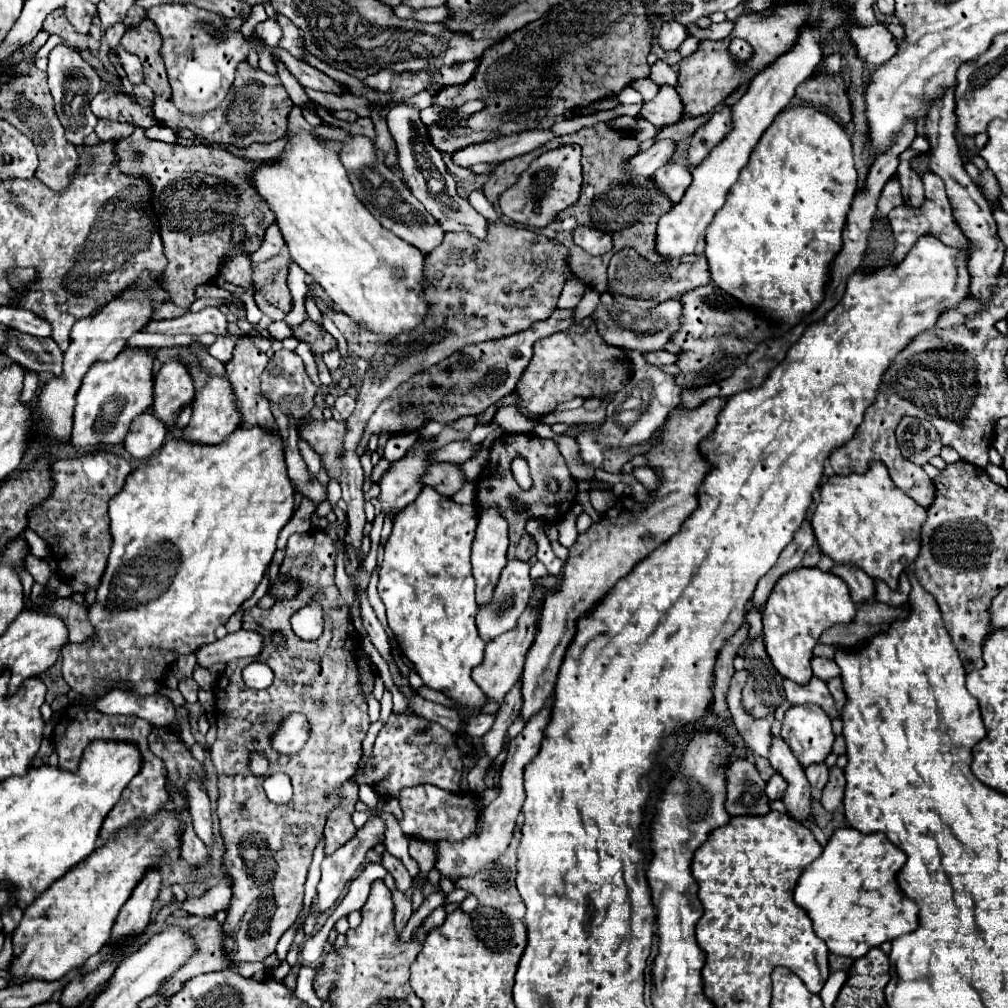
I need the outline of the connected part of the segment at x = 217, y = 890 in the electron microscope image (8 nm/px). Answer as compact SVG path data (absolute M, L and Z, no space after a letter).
M226 877L220 885L216 885L200 899L186 899L182 903L182 911L198 917L208 917L218 911L226 911L230 907L230 899L232 899L232 879Z

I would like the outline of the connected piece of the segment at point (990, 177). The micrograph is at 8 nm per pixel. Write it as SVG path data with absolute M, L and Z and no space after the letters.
M984 169L980 171L980 177L984 177L984 199L994 203L996 207L1000 205L998 203L998 197L1000 197L1000 187L998 187L998 181L994 177L994 173L990 169Z

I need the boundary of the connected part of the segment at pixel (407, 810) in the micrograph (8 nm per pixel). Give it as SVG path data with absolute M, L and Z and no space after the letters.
M418 785L410 789L402 789L400 807L404 811L404 819L400 821L402 831L408 837L422 841L462 841L476 831L478 825L478 809L476 797L470 793L448 793L434 785Z

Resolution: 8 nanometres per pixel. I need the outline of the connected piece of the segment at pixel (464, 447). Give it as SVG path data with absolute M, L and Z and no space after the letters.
M470 441L451 442L443 448L435 451L431 456L431 462L463 463L473 454L474 444Z

